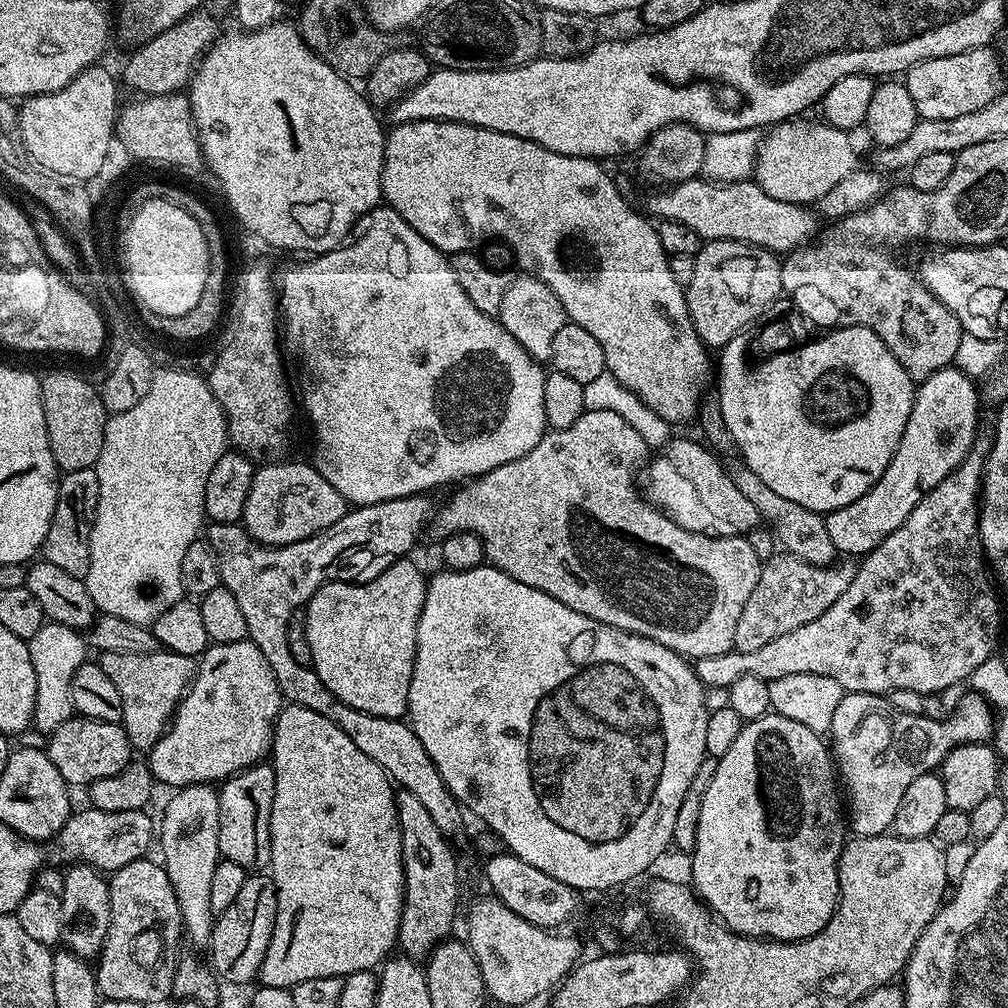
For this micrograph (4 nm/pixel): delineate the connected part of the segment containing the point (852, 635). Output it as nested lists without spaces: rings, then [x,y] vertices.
[[[980,438],[973,443],[968,450],[968,455],[959,466],[946,478],[942,478],[942,482],[938,482],[938,486],[934,486],[930,494],[921,498],[918,506],[914,506],[910,518],[906,518],[906,522],[902,522],[902,526],[898,526],[894,534],[886,537],[873,552],[868,553],[859,561],[856,576],[850,582],[850,586],[846,586],[842,598],[838,598],[838,602],[834,602],[834,606],[830,606],[826,614],[814,618],[814,622],[806,622],[806,626],[798,626],[798,630],[790,630],[790,634],[773,638],[759,650],[749,652],[733,650],[726,654],[714,654],[710,658],[695,661],[696,677],[708,688],[728,688],[736,679],[746,674],[754,674],[754,678],[762,678],[769,682],[782,678],[786,674],[822,674],[826,678],[834,678],[834,682],[838,682],[838,686],[842,686],[845,692],[869,692],[875,696],[884,696],[894,690],[914,690],[924,698],[928,698],[931,692],[944,692],[947,688],[962,683],[963,680],[965,683],[972,677],[974,670],[978,670],[978,666],[982,666],[982,662],[986,662],[986,658],[990,658],[997,651],[996,639],[1000,636],[1000,604],[996,601],[997,589],[986,567],[984,549],[980,547],[980,490],[984,474],[984,458],[988,455],[989,447],[987,439]]]

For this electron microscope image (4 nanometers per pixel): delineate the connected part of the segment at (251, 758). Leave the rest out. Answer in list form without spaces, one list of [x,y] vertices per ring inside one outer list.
[[[249,639],[239,640],[238,642],[230,642],[229,644],[212,644],[199,657],[198,667],[194,673],[194,679],[187,692],[184,693],[183,700],[180,701],[176,708],[176,715],[172,717],[165,733],[161,736],[160,741],[152,747],[151,752],[147,753],[146,763],[150,771],[152,771],[153,781],[169,784],[169,789],[175,790],[185,788],[187,784],[207,784],[209,782],[223,782],[229,776],[236,776],[239,772],[245,772],[248,768],[261,763],[271,753],[272,735],[276,729],[276,719],[282,707],[282,697],[278,690],[278,682],[274,678],[274,674],[270,670],[270,662],[266,662],[266,658],[262,658],[262,650],[258,650],[258,646],[254,646]]]

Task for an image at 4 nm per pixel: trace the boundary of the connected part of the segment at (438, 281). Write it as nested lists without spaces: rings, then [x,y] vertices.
[[[387,206],[377,207],[374,212],[375,216],[376,221],[356,241],[353,239],[341,247],[333,248],[331,252],[322,252],[313,255],[311,258],[301,259],[304,260],[301,264],[290,265],[281,276],[280,273],[278,276],[278,316],[282,321],[282,348],[287,355],[289,352],[300,363],[300,369],[296,372],[297,378],[300,379],[300,396],[298,392],[298,400],[299,403],[300,400],[304,403],[304,408],[308,411],[308,420],[312,423],[312,432],[316,435],[316,445],[312,448],[310,463],[312,467],[318,470],[318,474],[322,474],[322,478],[326,478],[326,482],[330,482],[330,486],[334,486],[334,490],[338,490],[338,494],[342,494],[342,498],[352,506],[390,502],[394,498],[428,494],[433,491],[431,488],[440,488],[443,484],[456,486],[461,482],[468,482],[475,477],[484,476],[498,466],[506,466],[506,462],[514,462],[518,458],[530,454],[530,450],[534,450],[534,446],[538,446],[540,439],[546,435],[546,429],[548,428],[546,405],[542,403],[542,386],[544,385],[546,372],[545,369],[540,369],[543,368],[541,361],[535,360],[530,353],[522,350],[522,346],[518,346],[518,342],[514,342],[514,337],[500,325],[500,321],[496,316],[487,316],[486,313],[474,306],[474,302],[470,302],[470,298],[466,298],[466,290],[462,290],[462,286],[458,286],[458,278],[454,278],[451,259],[445,253],[434,247],[426,238],[422,238],[422,234],[415,232],[394,209]]]

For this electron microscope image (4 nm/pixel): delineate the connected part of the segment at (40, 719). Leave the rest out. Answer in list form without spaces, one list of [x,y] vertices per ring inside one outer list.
[[[46,622],[27,642],[30,650],[30,662],[34,662],[34,682],[36,683],[36,701],[31,727],[43,734],[51,734],[62,726],[62,722],[71,720],[74,715],[72,707],[72,683],[76,671],[86,663],[84,648],[86,640],[75,628]]]

